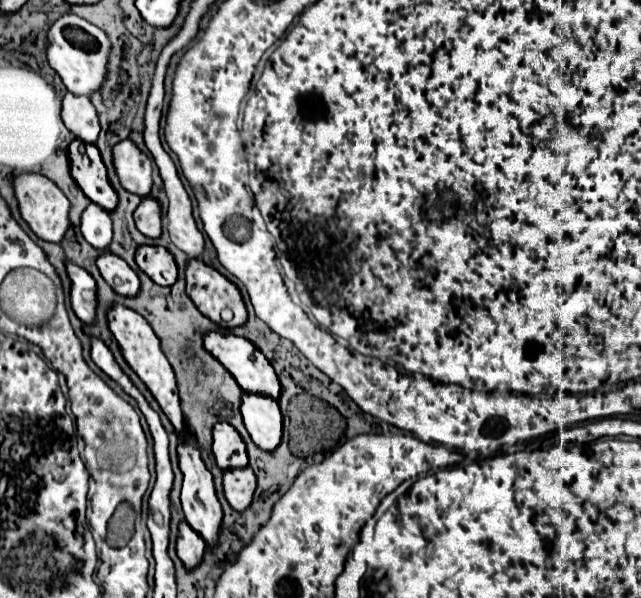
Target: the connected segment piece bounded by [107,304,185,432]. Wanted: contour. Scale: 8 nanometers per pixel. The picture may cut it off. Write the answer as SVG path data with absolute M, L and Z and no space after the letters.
M111 304L111 308L107 310L107 322L109 322L109 330L115 336L127 364L143 380L143 384L149 388L149 392L153 394L153 398L157 400L157 404L161 406L165 416L171 420L175 430L183 432L183 420L185 418L183 418L181 404L179 404L175 374L173 374L167 358L165 358L165 354L163 354L163 350L159 346L159 338L155 336L153 328L147 324L147 320L143 316L139 316L135 310L131 310L131 308L123 306L123 304Z

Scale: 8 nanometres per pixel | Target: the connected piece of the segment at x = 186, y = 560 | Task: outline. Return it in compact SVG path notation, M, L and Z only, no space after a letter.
M183 520L179 524L179 536L177 536L177 556L181 558L181 562L187 568L195 568L201 562L205 548L207 542Z

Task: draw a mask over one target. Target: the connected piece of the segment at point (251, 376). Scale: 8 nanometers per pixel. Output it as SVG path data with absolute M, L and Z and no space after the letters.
M213 330L203 336L203 346L211 356L215 356L223 364L223 368L237 380L237 384L245 392L263 392L263 396L271 396L275 400L279 398L281 388L279 388L279 380L275 376L275 370L271 368L269 360L263 356L263 352L259 352L259 348L255 348L249 340Z

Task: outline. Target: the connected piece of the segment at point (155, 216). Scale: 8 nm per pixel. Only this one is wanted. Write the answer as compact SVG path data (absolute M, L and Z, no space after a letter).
M143 198L139 208L135 210L135 226L143 236L159 238L161 236L161 208L157 200Z

